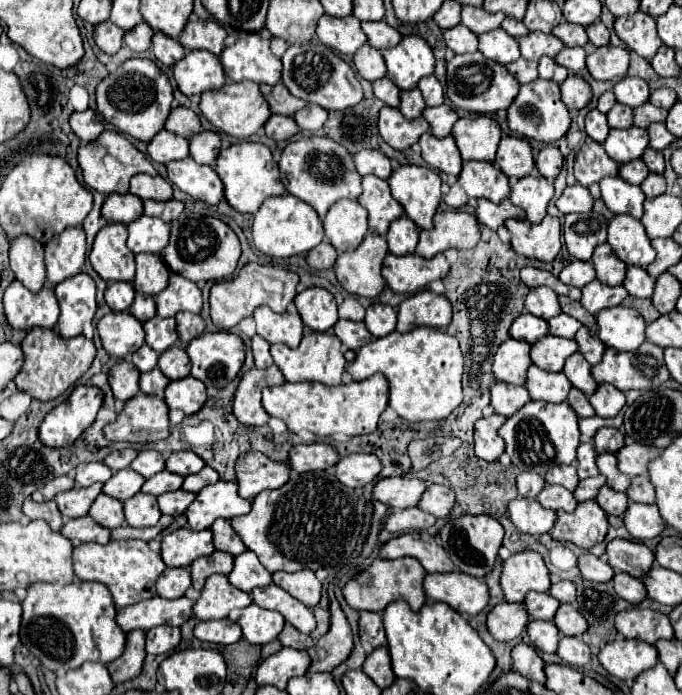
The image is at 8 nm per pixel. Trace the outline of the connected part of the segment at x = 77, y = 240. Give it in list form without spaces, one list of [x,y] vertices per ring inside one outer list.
[[[80,227],[66,229],[46,243],[46,271],[50,283],[60,283],[82,271],[86,259],[86,235]]]

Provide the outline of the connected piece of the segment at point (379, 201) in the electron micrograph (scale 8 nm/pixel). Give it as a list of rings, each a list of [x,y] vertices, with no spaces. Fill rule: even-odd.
[[[366,175],[362,179],[362,195],[358,203],[368,211],[368,225],[378,233],[386,235],[388,225],[404,215],[402,205],[390,195],[390,187],[384,179],[376,175]]]

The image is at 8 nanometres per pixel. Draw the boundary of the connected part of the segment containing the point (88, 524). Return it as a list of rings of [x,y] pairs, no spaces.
[[[78,517],[66,521],[66,525],[60,531],[64,537],[68,537],[72,543],[100,543],[106,545],[110,541],[110,531],[106,527],[100,527],[92,517]]]

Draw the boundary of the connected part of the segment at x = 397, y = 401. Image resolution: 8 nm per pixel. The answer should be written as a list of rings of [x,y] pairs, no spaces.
[[[416,327],[408,333],[394,331],[382,339],[372,339],[348,365],[348,373],[354,381],[364,381],[374,373],[382,373],[390,383],[390,407],[406,421],[438,421],[448,417],[452,409],[458,407],[462,401],[462,371],[464,359],[458,339],[448,335],[446,331],[432,327]]]

